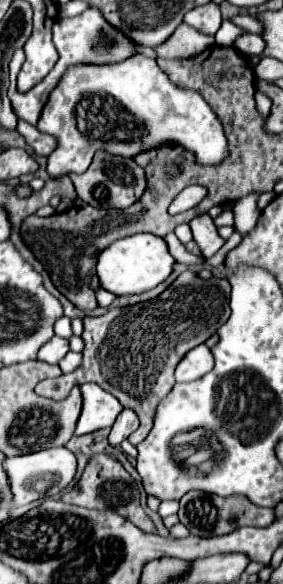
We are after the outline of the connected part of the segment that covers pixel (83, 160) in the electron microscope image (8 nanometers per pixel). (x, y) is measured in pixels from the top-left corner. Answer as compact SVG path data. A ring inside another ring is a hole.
M132 55L120 63L106 63L106 65L92 65L92 63L78 63L70 65L62 79L58 81L56 89L48 95L48 101L42 109L40 121L36 123L36 129L42 133L50 133L60 141L60 147L47 157L47 172L60 179L68 173L82 173L88 169L94 153L98 149L104 149L112 155L124 155L134 157L136 153L142 153L144 149L152 149L162 143L180 143L186 149L190 149L196 159L202 163L220 163L228 155L226 137L222 133L220 121L214 117L212 109L204 99L190 89L180 89L168 81L162 69L158 69L156 61L146 55ZM80 103L80 129L78 129L78 117L76 107Z

